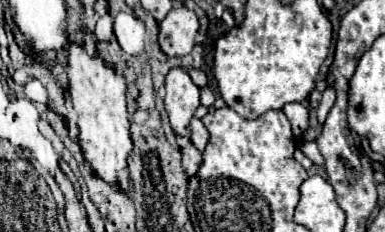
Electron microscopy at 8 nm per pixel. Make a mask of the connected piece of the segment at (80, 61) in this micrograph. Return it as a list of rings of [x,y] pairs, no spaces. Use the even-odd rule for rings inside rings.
[[[69,45],[67,75],[69,93],[73,97],[73,109],[79,115],[79,145],[85,161],[91,169],[109,185],[117,185],[119,171],[127,167],[127,157],[133,149],[127,103],[125,103],[125,79],[117,75],[99,55],[89,57],[83,47]]]

